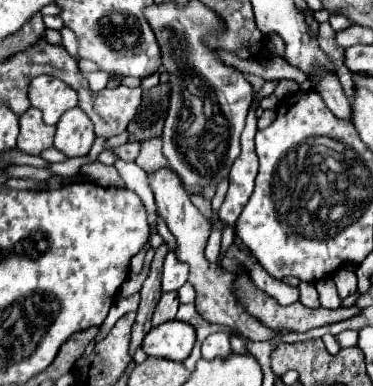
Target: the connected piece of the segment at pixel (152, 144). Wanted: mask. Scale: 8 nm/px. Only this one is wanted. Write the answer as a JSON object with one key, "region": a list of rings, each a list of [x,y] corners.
{"region":[[[158,137],[142,141],[142,149],[140,149],[140,155],[138,155],[136,163],[144,171],[156,171],[160,167],[168,167],[166,157],[162,155],[162,141]]]}

